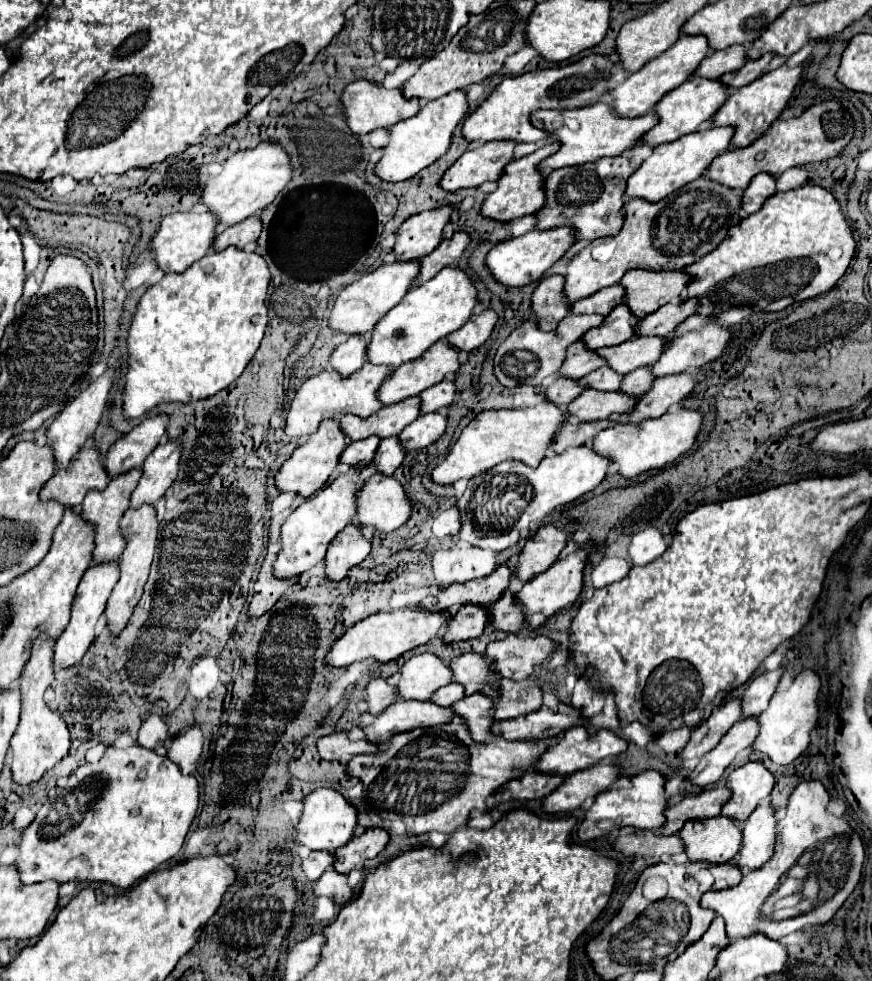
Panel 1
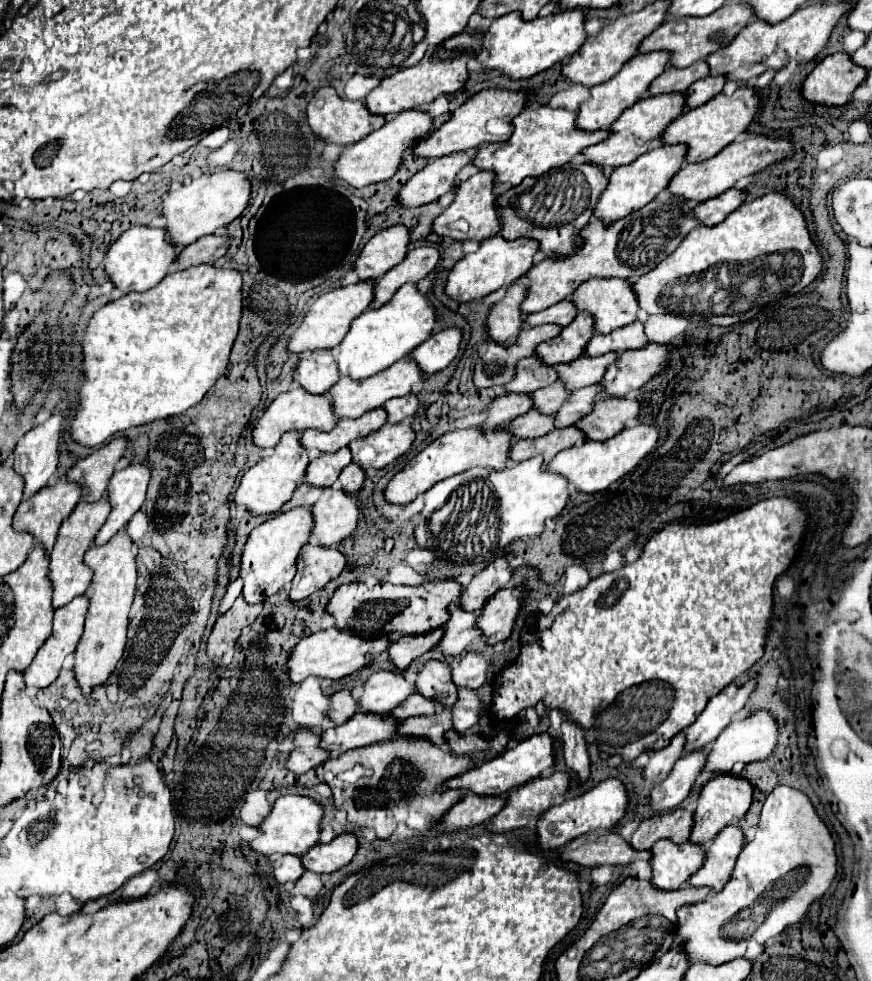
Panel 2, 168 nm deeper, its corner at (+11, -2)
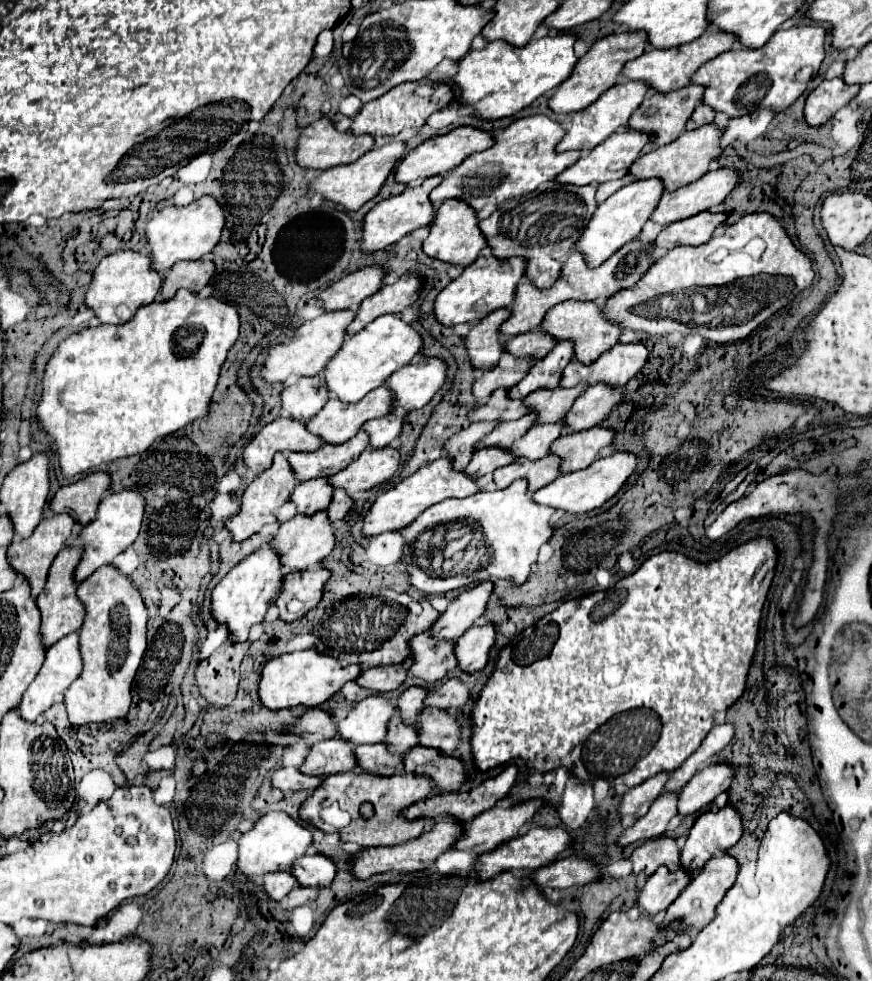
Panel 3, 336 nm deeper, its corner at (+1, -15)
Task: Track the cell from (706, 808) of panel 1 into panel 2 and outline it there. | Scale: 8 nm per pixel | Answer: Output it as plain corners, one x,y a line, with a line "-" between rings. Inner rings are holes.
676,808
664,814
654,814
646,818
640,828
632,834
630,846
636,850
650,850
656,840
672,838
674,842
688,842
694,826
694,812
686,808

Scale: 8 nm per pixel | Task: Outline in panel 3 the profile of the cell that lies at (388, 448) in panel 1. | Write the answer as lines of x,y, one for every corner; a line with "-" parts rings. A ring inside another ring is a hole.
334,491
332,493
332,501
328,505
328,519
330,521
338,521
344,519
344,515
350,511
352,507
352,499
346,495
346,491

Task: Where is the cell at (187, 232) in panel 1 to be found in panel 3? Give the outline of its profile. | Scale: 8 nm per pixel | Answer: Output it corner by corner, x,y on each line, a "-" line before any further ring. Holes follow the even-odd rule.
118,251
100,261
96,269
92,271
92,279
86,289
84,305
94,311
96,319
100,323
126,323
134,317
134,313
152,303
160,291
162,277
160,273
154,273
150,267
150,257
140,255
136,251

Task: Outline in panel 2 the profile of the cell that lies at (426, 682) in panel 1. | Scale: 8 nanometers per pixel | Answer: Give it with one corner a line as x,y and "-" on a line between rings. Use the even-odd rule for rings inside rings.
380,670
372,674
364,684
364,694
360,698
362,712
388,714
408,696
416,694
416,684
404,678
400,670

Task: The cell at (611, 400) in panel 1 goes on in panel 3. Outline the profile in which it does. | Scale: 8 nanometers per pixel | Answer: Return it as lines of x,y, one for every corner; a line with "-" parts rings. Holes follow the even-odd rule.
492,447
492,449
486,449
486,451
476,451
468,463
468,467
464,469
464,473
468,477
482,477
486,473
494,473
498,467
504,467
508,463
516,461
506,449
498,449
498,447

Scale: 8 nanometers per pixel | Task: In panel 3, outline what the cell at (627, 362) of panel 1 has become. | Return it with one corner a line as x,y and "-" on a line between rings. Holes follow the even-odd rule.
572,387
572,389
546,389
546,391
536,391
534,395
528,395
526,399
522,399
522,403
526,407
530,407
532,413
538,415
538,423
556,423
564,413
566,407
570,407
570,403
574,403
574,399
584,391
586,387

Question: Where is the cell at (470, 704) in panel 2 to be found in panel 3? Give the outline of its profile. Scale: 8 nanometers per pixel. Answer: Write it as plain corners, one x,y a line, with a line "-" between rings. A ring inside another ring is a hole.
426,711
418,719
420,745
432,747
442,755
452,755
460,743
460,727
450,711

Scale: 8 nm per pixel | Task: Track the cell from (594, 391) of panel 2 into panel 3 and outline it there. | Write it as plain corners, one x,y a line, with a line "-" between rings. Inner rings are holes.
558,423
536,425
524,437
520,437
518,441
514,441
508,447
508,451
516,459
524,457
524,459
530,459
530,461
538,461
538,459
550,455
550,443
560,437
560,431
562,431
562,427
558,427

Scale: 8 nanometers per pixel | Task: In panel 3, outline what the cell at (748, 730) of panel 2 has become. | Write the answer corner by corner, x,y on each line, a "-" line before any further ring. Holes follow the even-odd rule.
712,763
698,771
678,793
678,815
694,815
710,801
724,793
734,779
734,769
730,763

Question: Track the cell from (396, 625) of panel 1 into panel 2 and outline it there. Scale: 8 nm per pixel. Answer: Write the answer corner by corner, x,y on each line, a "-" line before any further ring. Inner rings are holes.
328,628
316,634
310,634
306,638
302,638
290,656
288,662
288,674
292,682
302,682
308,676
320,676
320,678
344,678
350,676
354,672
358,672
360,668
368,666
374,658
378,658
384,650
388,650
390,646
390,634
380,636
380,638
362,638
358,634
346,632
346,630
338,630
338,628

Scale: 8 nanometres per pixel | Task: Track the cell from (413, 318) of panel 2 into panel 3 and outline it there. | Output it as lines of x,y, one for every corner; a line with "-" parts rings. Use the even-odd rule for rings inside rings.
382,315
342,343
338,353
322,371
324,385
330,395
336,395
344,403
354,403
374,387
380,387
394,371
398,371
398,367
408,365
410,359
420,351
420,345
420,335
408,323
394,315

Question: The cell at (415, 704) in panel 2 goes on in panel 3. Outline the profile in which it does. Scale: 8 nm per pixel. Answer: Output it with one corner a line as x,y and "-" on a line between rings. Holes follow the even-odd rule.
394,713
392,719
388,719
386,737
382,743
388,745
388,751
402,753
402,751
406,751
406,747
418,745
418,731
412,725
404,725
400,721
400,717

